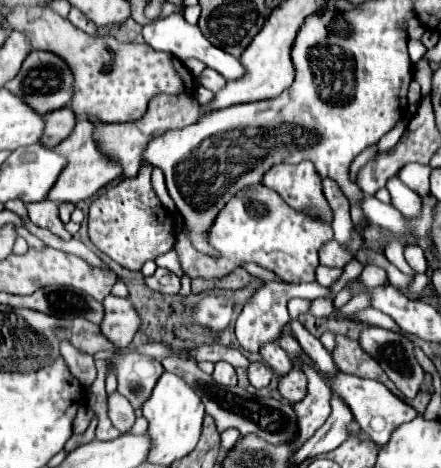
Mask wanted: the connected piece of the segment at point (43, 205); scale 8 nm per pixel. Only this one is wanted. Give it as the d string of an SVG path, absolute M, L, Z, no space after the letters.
M44 200L44 202L34 202L34 204L28 204L28 216L30 220L40 226L40 228L48 228L50 232L54 232L56 236L60 236L62 240L70 240L72 234L64 228L62 220L58 218L58 204L56 202L50 202L50 200Z

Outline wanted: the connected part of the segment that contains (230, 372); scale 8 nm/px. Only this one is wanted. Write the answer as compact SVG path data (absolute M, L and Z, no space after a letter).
M216 362L214 380L224 386L236 386L236 370L228 362Z

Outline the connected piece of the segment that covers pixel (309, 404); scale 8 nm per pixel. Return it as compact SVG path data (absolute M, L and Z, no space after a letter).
M304 368L304 370L310 370L308 394L302 402L298 402L294 406L294 410L300 418L300 442L296 442L296 446L300 446L304 440L308 440L328 420L328 416L332 412L332 406L330 406L332 392L324 384L324 380L316 374L314 368Z

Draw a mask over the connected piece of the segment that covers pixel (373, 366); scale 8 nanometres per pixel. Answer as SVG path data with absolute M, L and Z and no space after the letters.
M336 336L336 344L338 344L336 346L336 354L332 354L332 358L334 358L334 362L336 362L340 372L352 374L352 376L360 376L360 378L378 380L378 382L386 384L386 388L392 394L402 398L400 392L396 392L392 380L380 368L380 364L372 356L364 354L364 350L360 350L360 344L356 340L350 340L346 336Z

